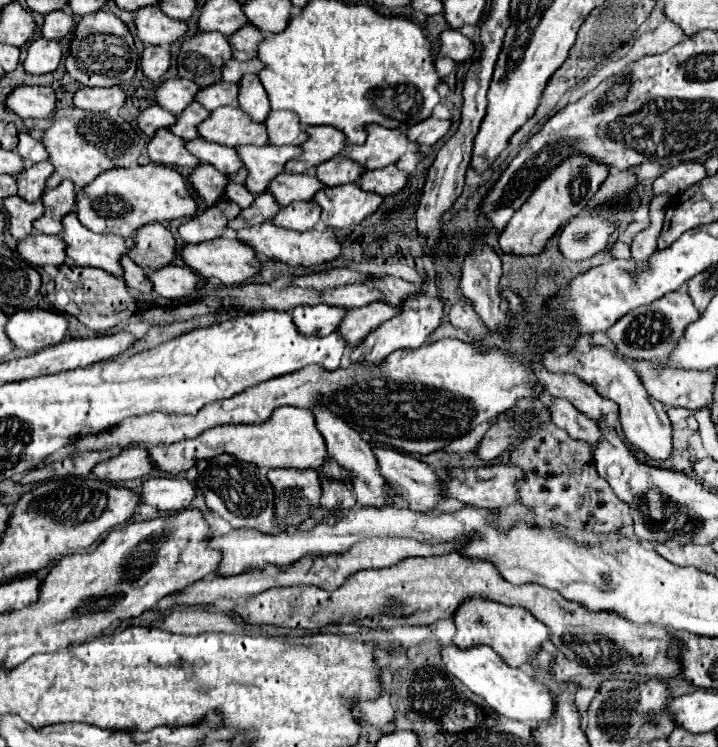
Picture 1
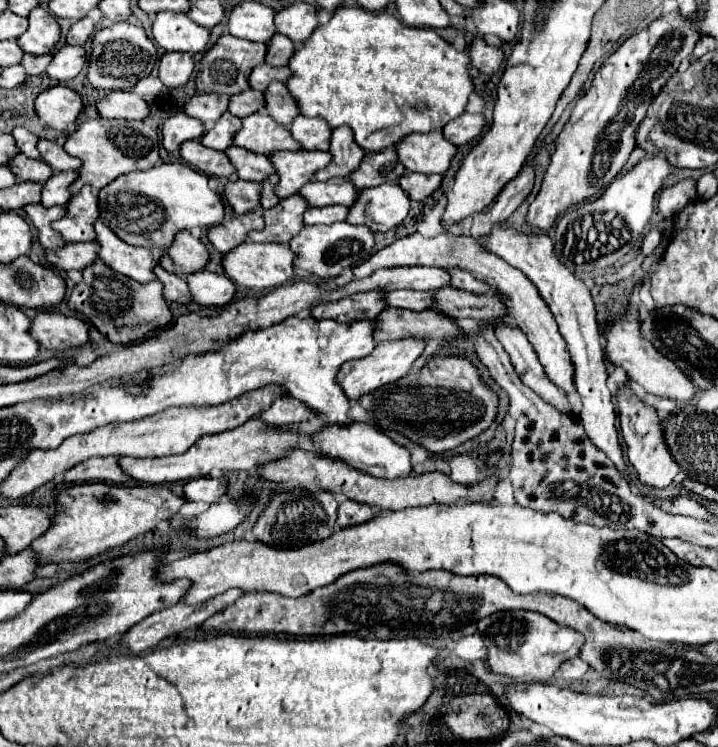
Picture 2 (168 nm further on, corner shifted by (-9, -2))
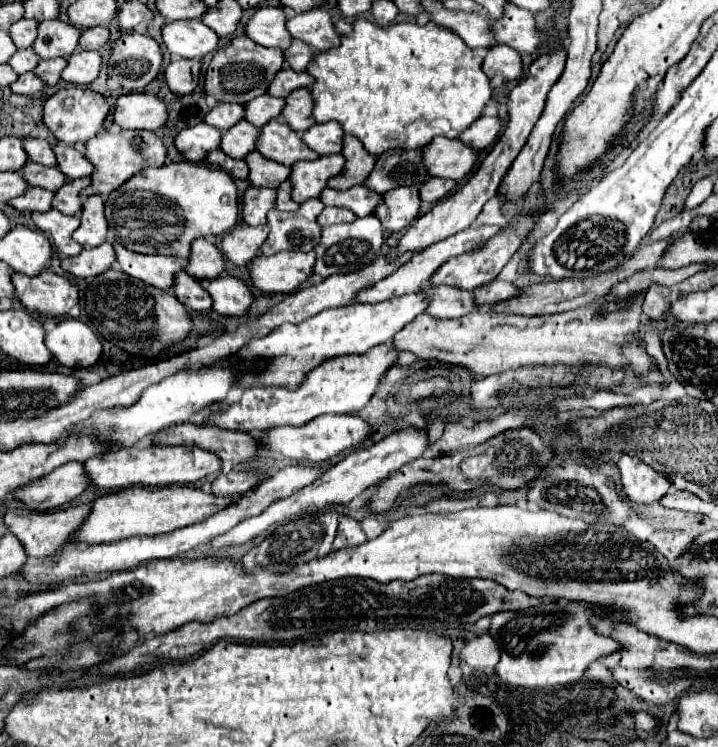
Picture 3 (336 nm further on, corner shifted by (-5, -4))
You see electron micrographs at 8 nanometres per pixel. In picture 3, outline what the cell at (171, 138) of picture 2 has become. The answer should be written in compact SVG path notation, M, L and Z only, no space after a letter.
M198 123L178 131L174 137L174 147L184 155L184 159L198 163L204 153L220 147L220 131L208 123Z

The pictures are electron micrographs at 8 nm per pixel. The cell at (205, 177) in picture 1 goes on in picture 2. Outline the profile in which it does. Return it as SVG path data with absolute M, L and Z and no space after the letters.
M230 181L226 185L226 199L236 211L236 215L256 211L260 207L260 193L262 185L252 181Z

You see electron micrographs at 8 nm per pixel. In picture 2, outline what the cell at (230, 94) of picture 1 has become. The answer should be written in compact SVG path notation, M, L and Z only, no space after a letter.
M248 89L248 91L240 93L240 95L232 95L230 97L228 111L232 115L240 117L240 119L248 117L248 115L252 115L256 111L262 111L262 109L264 109L264 93L260 93L260 91Z

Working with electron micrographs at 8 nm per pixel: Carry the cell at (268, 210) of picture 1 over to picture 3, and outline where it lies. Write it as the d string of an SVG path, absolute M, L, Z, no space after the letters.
M308 199L298 211L284 213L272 209L268 213L270 235L262 243L262 255L274 255L278 251L312 251L320 241L320 227L316 225L318 213L324 205L318 199Z

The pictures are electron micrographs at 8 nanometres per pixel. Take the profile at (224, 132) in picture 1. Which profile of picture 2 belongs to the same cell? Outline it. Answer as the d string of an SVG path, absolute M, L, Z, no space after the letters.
M258 111L242 119L242 129L234 137L234 145L254 153L270 155L272 151L300 151L300 143L292 139L288 127L276 123L266 111Z

